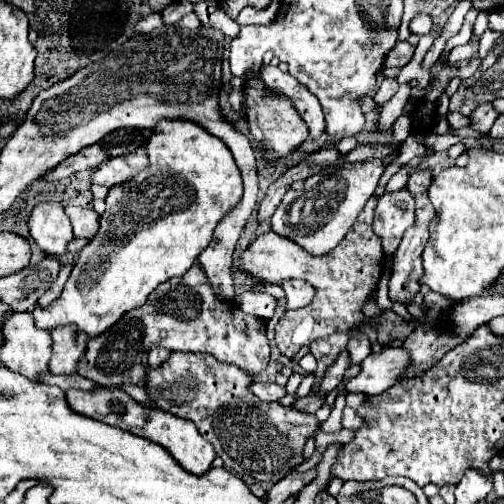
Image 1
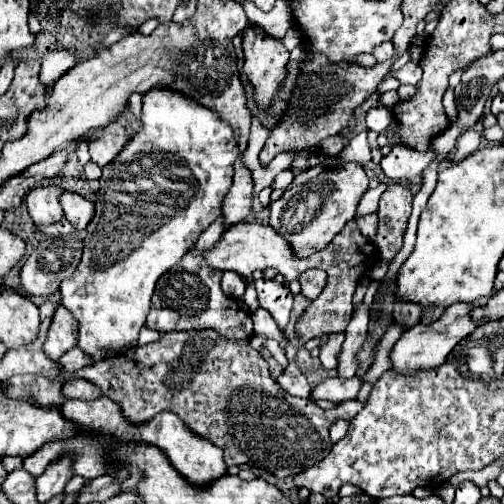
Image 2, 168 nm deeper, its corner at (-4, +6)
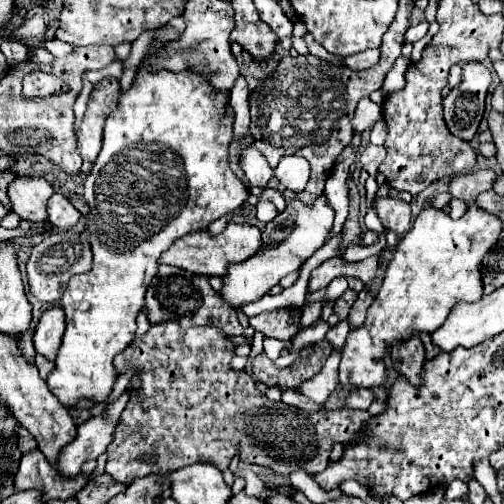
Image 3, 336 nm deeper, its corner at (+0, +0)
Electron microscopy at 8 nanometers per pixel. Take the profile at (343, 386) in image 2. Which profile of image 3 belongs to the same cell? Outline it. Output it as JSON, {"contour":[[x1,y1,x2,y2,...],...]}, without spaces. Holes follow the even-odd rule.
{"contour":[[356,389,348,395,346,405,350,409,364,409,366,411,372,405,372,401,374,401,374,391,372,389]]}

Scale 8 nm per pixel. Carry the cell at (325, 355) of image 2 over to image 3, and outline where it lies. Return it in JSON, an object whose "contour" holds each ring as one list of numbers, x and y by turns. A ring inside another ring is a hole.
{"contour":[[348,319,344,321,338,321,326,335,326,339,330,339,330,343,334,343,334,349,342,349,344,347,344,341,346,341,346,335,350,331,350,325,348,325]]}

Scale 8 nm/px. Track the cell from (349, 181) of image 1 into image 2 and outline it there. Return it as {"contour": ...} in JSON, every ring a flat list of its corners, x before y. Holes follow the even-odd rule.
{"contour":[[344,163,336,169,328,169,302,185,290,187,278,201,270,203,270,225,292,245,298,257,310,257,324,249,342,227,354,219,356,207,368,191,368,183,360,163]]}

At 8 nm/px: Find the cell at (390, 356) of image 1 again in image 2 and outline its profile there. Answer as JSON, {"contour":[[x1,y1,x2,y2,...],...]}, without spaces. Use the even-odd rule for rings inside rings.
{"contour":[[482,297,474,303,454,303,454,305,446,307,444,315,440,319,436,319,434,323,430,323,430,325,418,323,418,325,414,325,414,329,404,331,388,355,392,371,398,371,402,375,414,375,418,371,428,371,428,369,440,367,446,361,446,357,450,355,450,351,456,347,456,343,462,341,466,335,470,335,478,327,478,325,474,325,474,321,470,321,470,307,484,305,484,303,486,303,486,297]]}

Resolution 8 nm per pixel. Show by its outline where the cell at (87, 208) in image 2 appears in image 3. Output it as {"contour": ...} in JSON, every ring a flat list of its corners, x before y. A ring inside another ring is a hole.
{"contour":[[54,193,48,199,48,223,54,227,72,227,80,219,80,211,62,195]]}

